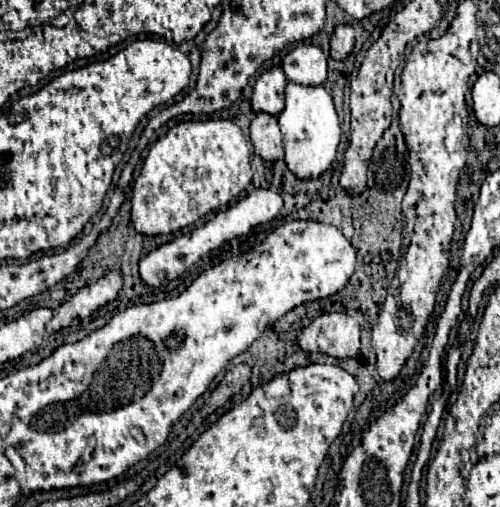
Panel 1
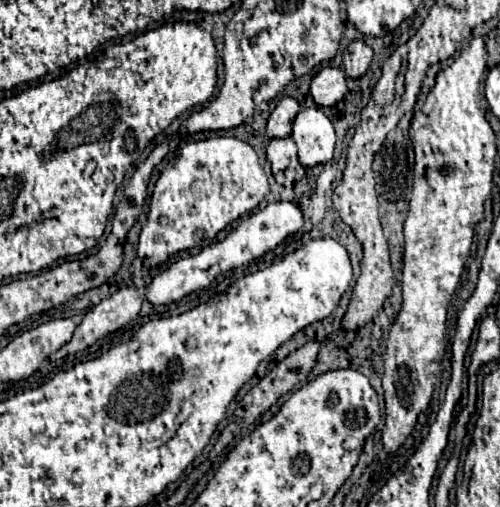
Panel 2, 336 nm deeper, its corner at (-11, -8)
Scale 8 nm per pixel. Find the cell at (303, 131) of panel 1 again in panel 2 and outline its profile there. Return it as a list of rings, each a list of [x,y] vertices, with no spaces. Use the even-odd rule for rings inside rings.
[[[304,107],[294,119],[290,137],[298,145],[298,159],[304,167],[332,161],[336,133],[332,121],[320,107]]]

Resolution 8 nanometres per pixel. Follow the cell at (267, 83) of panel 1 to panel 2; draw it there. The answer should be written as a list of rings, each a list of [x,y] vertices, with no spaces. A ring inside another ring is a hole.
[[[282,97],[276,109],[268,117],[268,137],[288,137],[292,133],[292,121],[300,111],[300,103],[294,97]]]

